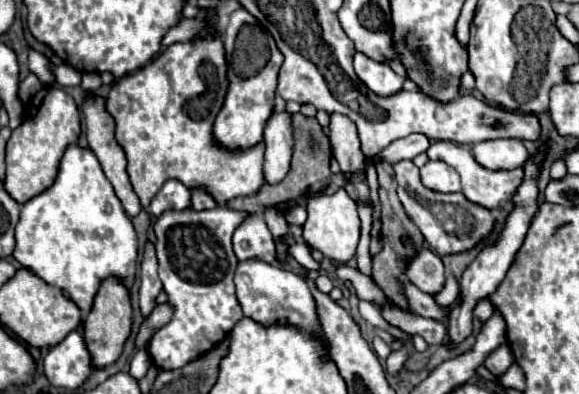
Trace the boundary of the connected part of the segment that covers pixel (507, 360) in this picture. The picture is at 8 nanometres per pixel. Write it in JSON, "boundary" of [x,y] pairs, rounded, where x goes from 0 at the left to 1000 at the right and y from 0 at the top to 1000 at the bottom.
{"boundary":[[[872,871],[872,876],[865,876],[865,881],[858,881],[845,906],[841,906],[841,916],[838,916],[838,931],[851,947],[851,952],[869,952],[876,937],[879,937],[879,926],[886,921],[886,896],[883,896],[883,881]]]}

